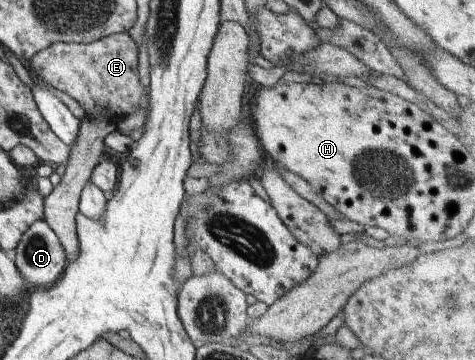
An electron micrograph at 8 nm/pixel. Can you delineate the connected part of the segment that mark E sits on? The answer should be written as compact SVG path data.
M123 32L109 37L103 37L99 41L93 43L54 43L51 47L44 49L34 55L26 66L30 72L37 75L41 81L49 83L51 87L67 93L69 97L73 97L81 107L85 110L86 115L107 115L109 119L120 120L135 111L143 111L147 116L149 111L149 102L147 101L147 90L139 82L139 70L137 64L139 61L137 45L131 39L129 32Z

